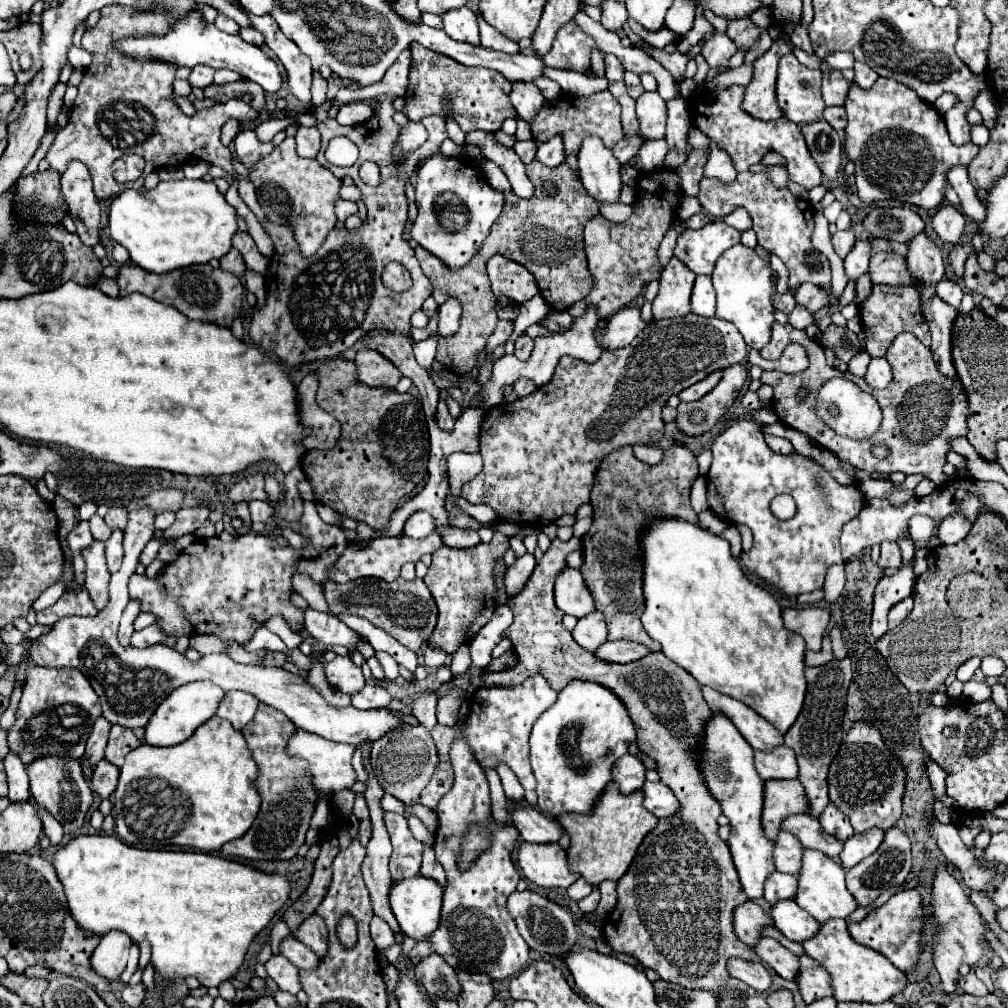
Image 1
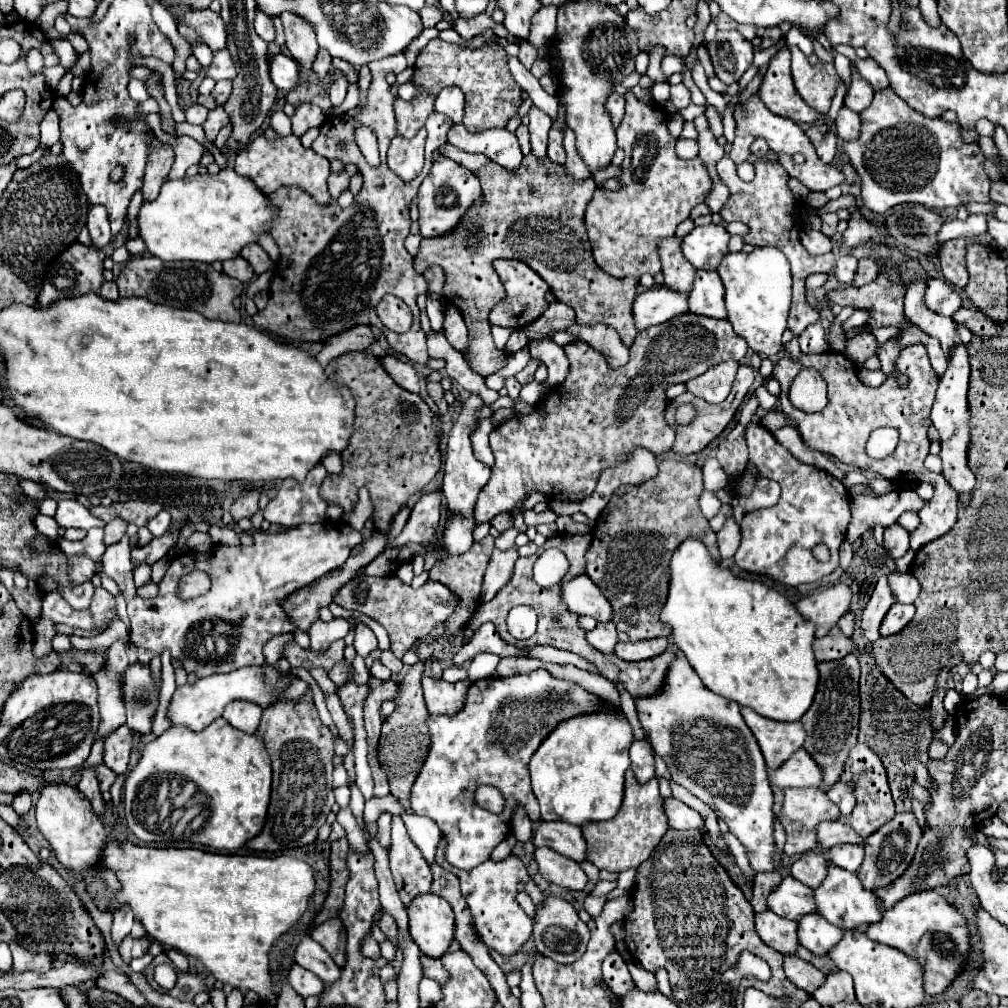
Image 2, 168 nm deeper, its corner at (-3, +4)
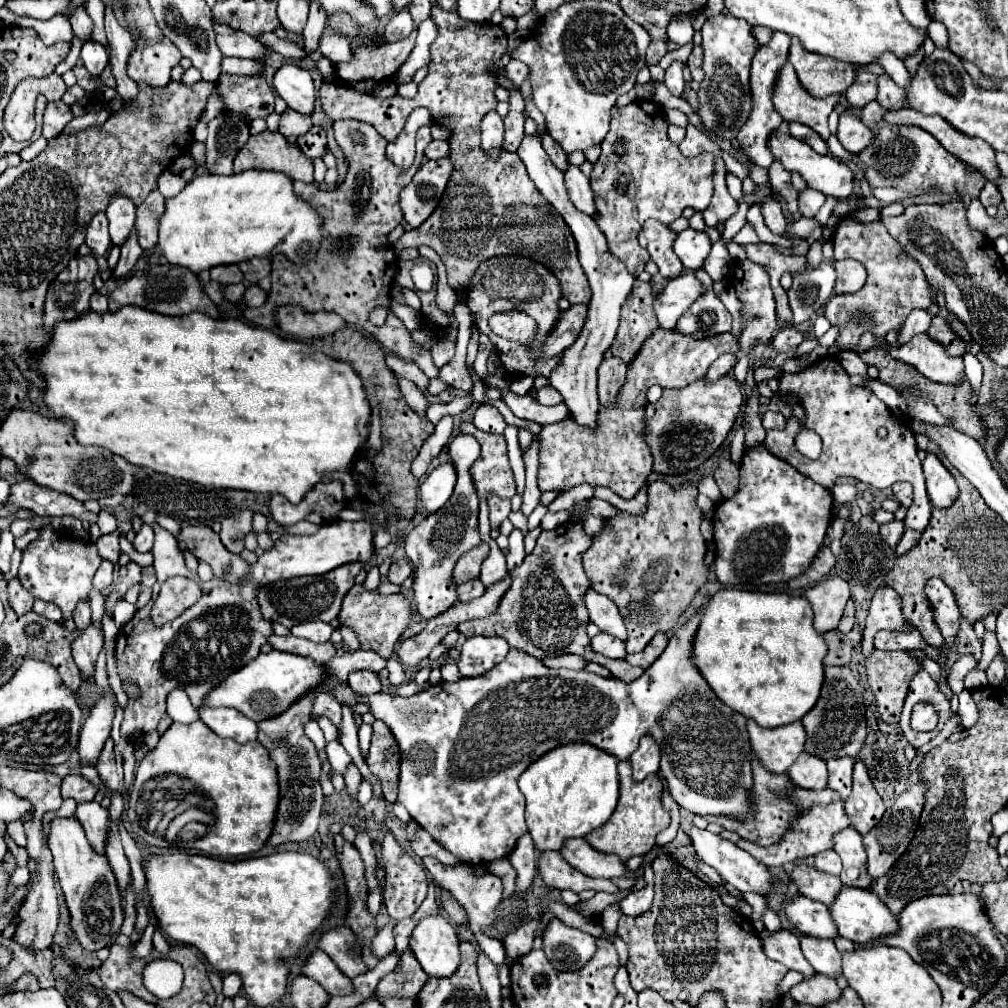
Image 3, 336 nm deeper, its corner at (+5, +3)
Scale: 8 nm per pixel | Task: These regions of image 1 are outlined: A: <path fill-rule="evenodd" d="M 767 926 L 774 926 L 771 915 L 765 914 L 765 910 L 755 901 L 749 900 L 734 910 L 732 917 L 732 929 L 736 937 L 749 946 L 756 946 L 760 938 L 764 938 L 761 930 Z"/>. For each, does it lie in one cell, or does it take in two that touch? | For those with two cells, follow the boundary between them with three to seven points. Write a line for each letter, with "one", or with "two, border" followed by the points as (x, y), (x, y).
A: one

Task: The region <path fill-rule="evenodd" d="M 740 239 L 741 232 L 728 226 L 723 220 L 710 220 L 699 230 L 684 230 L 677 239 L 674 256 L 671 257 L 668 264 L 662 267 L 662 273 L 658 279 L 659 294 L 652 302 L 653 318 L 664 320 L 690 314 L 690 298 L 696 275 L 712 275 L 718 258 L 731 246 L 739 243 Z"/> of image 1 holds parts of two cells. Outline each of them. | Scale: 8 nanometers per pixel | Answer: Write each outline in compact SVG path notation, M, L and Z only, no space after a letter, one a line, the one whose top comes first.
M710 220L699 230L686 229L677 239L674 256L695 275L712 275L718 258L739 243L741 232L723 220Z
M675 256L662 267L659 291L652 302L653 318L664 320L691 313L690 298L696 275Z

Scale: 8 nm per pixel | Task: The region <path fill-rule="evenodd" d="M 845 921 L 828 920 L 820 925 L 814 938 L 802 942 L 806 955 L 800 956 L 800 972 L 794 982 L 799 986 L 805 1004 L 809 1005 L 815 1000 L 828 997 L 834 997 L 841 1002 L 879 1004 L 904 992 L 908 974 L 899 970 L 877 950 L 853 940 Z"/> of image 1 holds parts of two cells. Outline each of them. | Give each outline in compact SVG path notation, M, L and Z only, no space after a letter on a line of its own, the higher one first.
M828 920L827 923L820 925L819 932L814 938L802 942L806 955L816 960L830 974L835 1000L879 1004L892 1000L897 994L904 992L908 974L899 970L877 950L853 940L845 921Z
M807 955L800 956L800 972L794 982L799 986L807 1005L820 998L834 997L832 979L827 969L823 969L823 966Z

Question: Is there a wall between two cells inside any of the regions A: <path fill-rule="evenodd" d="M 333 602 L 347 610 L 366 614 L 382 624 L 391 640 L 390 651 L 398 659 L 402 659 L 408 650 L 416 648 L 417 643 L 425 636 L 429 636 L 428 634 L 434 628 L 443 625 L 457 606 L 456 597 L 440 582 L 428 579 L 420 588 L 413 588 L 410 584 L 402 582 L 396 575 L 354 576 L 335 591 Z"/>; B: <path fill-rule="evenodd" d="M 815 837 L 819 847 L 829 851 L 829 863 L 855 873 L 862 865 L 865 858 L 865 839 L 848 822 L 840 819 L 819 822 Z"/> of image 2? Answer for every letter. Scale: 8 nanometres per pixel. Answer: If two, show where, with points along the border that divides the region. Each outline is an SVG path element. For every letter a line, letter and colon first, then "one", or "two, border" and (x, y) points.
A: one
B: two, border (863, 844), (855, 842), (834, 844), (828, 850)

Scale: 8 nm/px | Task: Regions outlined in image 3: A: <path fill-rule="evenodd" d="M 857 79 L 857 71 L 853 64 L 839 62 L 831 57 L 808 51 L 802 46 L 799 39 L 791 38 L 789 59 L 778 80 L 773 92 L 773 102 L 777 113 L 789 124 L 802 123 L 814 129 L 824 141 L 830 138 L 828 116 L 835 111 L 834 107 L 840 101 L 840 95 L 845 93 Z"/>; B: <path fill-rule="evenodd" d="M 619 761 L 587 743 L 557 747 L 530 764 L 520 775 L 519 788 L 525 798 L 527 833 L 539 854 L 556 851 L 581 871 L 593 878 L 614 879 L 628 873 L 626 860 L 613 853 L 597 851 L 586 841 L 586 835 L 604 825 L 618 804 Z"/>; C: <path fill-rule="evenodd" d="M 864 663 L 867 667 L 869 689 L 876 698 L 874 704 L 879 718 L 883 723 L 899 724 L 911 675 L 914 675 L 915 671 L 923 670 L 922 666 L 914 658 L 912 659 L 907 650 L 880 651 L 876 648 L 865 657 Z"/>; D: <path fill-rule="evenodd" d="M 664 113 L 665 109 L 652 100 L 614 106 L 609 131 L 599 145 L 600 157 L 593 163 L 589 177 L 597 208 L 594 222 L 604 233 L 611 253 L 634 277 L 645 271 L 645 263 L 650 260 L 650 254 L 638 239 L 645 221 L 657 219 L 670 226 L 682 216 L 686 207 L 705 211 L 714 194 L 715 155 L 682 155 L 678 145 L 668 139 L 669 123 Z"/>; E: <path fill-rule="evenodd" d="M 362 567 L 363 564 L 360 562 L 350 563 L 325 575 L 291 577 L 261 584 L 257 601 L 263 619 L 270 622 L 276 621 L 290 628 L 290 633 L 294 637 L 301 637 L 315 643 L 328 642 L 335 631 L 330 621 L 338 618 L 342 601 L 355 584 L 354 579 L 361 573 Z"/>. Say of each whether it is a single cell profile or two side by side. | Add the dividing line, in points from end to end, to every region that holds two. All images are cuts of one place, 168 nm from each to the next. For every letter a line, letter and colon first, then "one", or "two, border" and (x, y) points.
A: two, border (787, 62), (793, 67), (799, 82), (813, 96), (838, 94)
B: two, border (585, 838), (572, 837), (559, 851)
C: one
D: one
E: two, border (329, 624), (316, 619), (295, 623), (290, 628)

